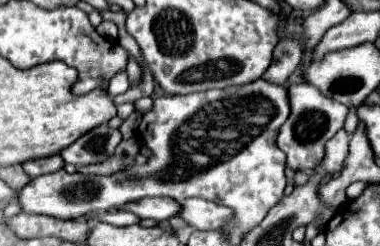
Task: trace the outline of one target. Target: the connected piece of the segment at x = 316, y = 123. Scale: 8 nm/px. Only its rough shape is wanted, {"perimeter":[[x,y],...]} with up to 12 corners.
{"perimeter":[[288,83],[290,117],[278,131],[288,167],[312,171],[348,107]]}

